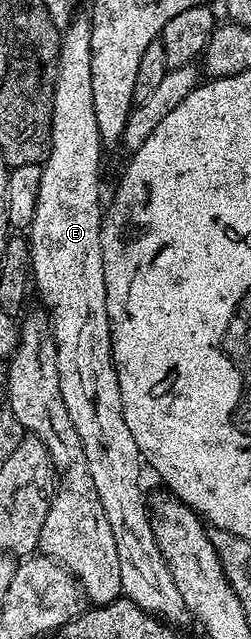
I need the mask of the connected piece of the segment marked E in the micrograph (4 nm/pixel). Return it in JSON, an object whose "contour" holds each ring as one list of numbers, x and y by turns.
{"contour":[[78,18,60,34,58,64,54,76,54,103,50,121,50,148,41,163,40,196,36,196,36,212,28,227,30,244,30,273,32,286,47,306,50,333,54,335,56,368,60,378,60,396,64,396,64,408,72,419,72,428,80,436,84,456,88,460,88,472,92,472,92,484,96,484,96,496,104,504,104,516,112,527,116,539,116,556,120,560,120,584,122,594,134,603,167,623,182,622,188,618,184,596,168,572,168,564,154,539,154,524,148,502,142,499,142,486,138,483,144,462,138,452,128,424,124,424,122,397,118,383,118,369,114,366,114,349,110,343,108,320,108,296,104,288,104,260,102,259,103,203,98,203,98,165,102,162,102,137,96,124,96,108,92,104,92,32,90,19]]}

